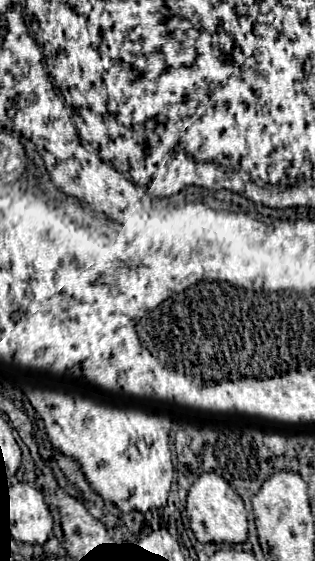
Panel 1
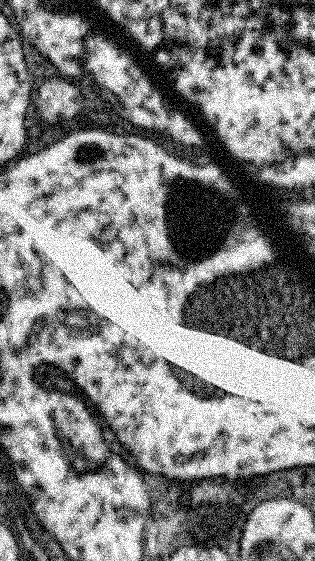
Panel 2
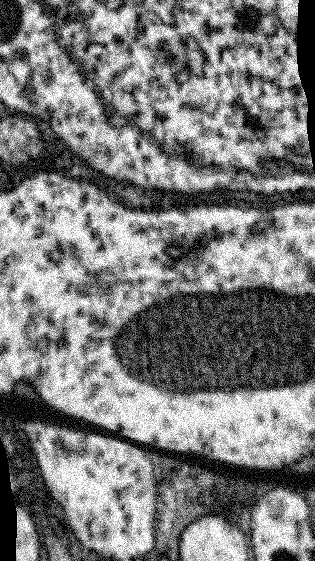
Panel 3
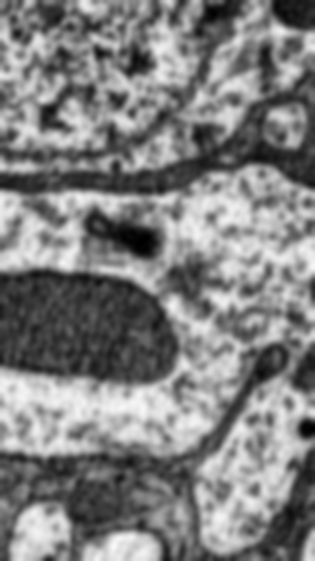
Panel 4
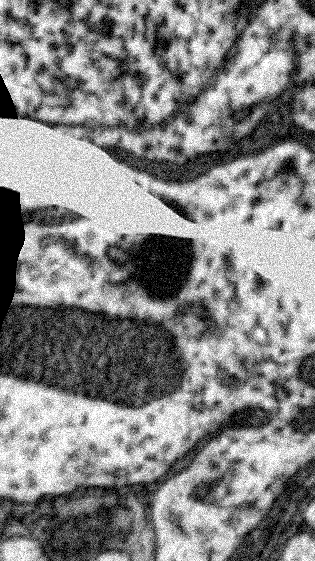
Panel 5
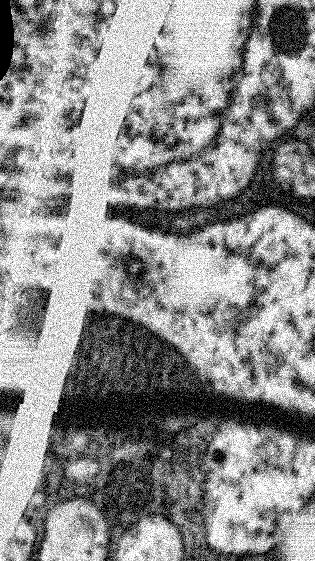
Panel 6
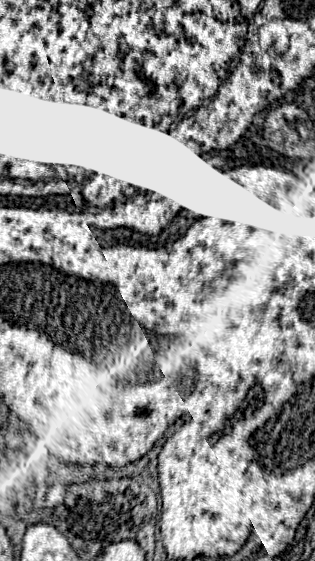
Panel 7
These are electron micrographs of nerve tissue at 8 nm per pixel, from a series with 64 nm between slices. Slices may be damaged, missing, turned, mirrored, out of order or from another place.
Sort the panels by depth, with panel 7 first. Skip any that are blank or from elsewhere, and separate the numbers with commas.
7, 1, 6, 3, 4, 5, 2

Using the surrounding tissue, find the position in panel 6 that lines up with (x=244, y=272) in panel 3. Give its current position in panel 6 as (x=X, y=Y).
(x=37, y=272)

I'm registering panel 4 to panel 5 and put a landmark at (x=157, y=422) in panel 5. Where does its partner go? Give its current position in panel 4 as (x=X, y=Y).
(x=182, y=402)

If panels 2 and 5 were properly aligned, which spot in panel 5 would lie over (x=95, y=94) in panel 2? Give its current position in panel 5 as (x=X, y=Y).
(x=281, y=97)

